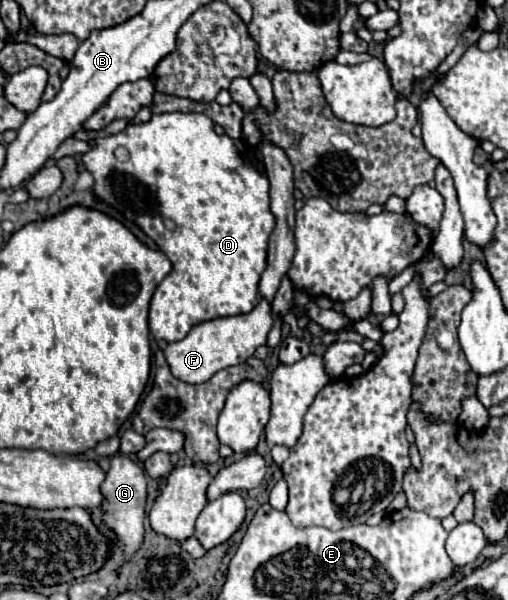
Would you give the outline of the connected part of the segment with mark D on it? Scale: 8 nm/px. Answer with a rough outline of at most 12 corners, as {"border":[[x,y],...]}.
{"border":[[203,113],[91,141],[93,191],[173,263],[157,341],[249,313],[275,227]]}

